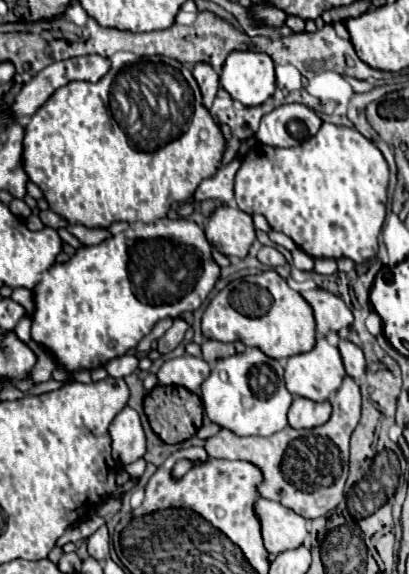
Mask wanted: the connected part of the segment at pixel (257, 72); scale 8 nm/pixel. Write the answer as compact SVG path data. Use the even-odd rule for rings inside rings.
M232 51L222 67L220 83L242 105L262 105L276 89L274 63L266 53Z

